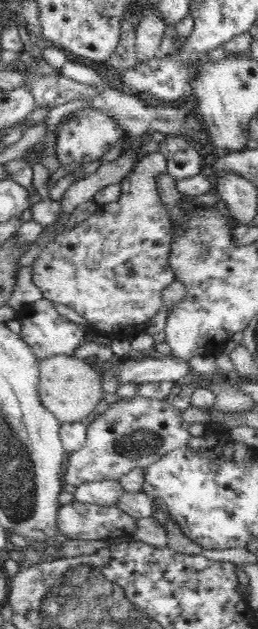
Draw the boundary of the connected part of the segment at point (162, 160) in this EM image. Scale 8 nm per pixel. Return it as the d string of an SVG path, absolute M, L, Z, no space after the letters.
M162 153L146 154L136 162L134 170L120 183L118 200L98 205L97 212L82 224L68 232L58 232L56 240L50 240L32 263L32 280L42 291L43 298L53 304L70 307L99 334L113 339L129 339L138 333L163 308L163 292L175 274L169 267L169 250L172 242L173 222L168 209L162 204L156 177L167 170L166 157Z

